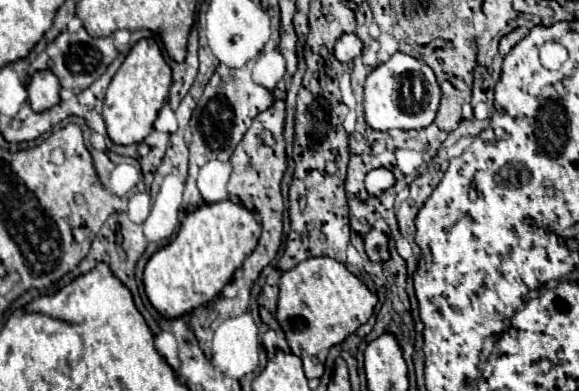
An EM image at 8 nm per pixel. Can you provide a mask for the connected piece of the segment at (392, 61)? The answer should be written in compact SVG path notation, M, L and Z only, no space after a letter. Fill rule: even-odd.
M398 51L366 77L364 83L366 123L378 131L424 129L436 117L440 95L442 93L436 83L434 71L424 61Z

